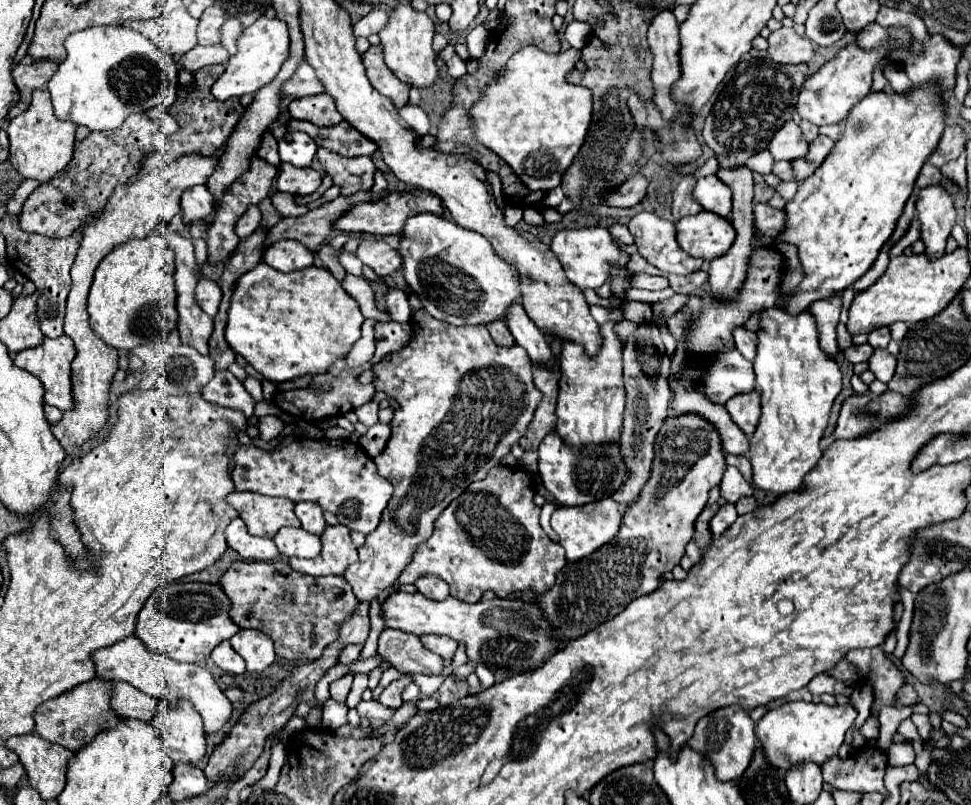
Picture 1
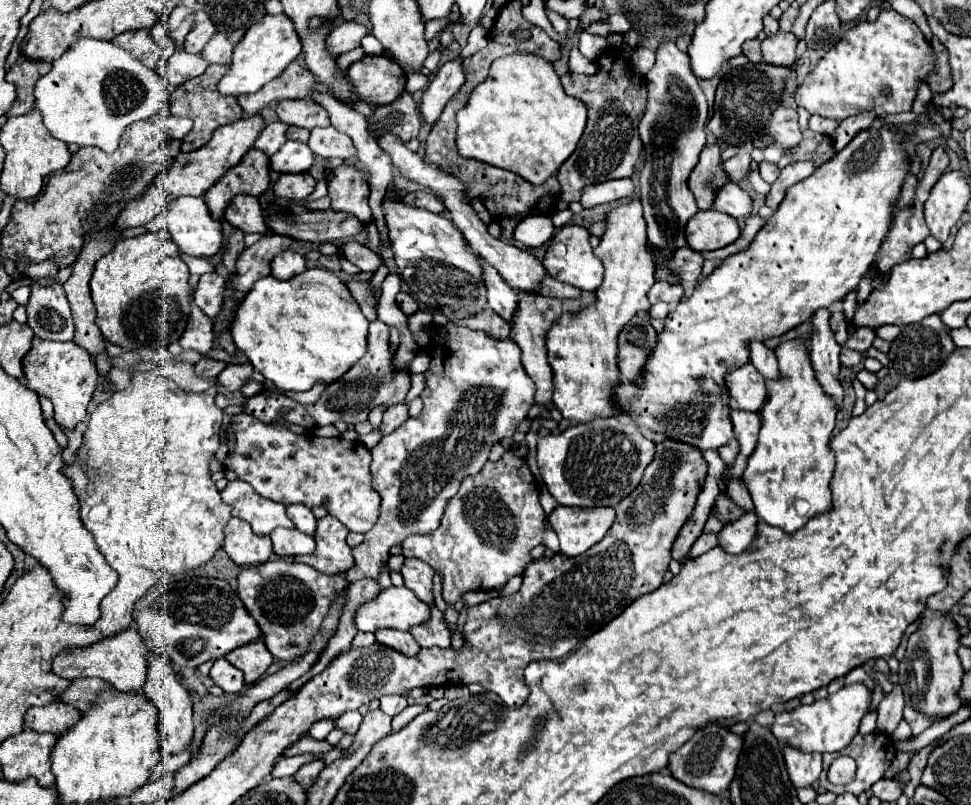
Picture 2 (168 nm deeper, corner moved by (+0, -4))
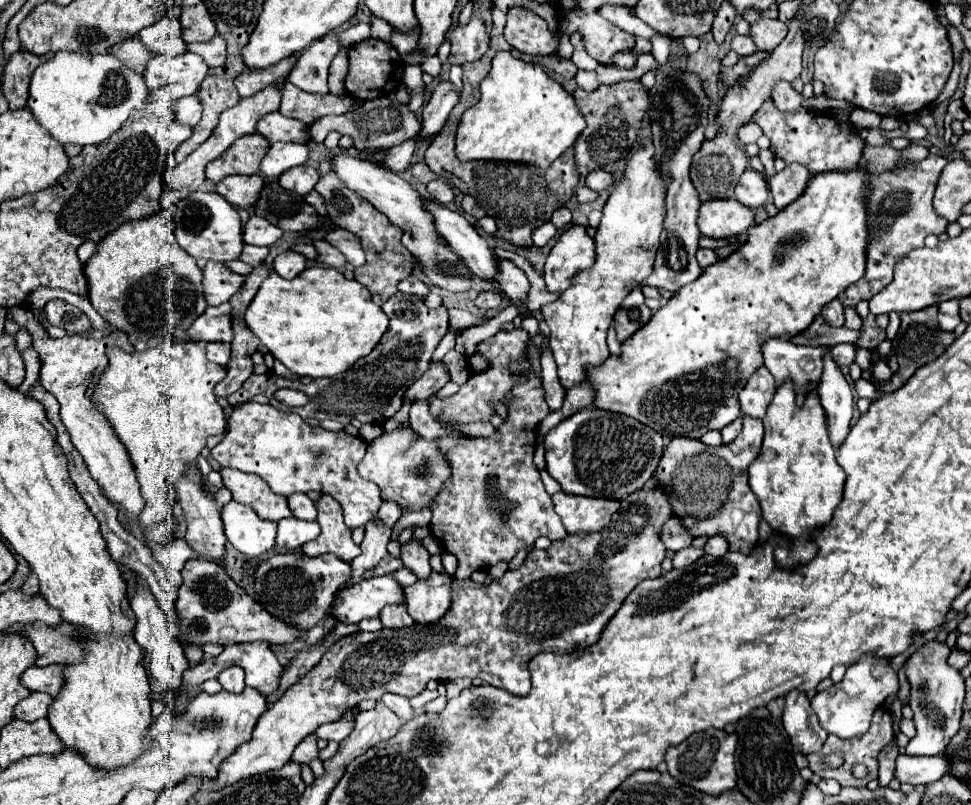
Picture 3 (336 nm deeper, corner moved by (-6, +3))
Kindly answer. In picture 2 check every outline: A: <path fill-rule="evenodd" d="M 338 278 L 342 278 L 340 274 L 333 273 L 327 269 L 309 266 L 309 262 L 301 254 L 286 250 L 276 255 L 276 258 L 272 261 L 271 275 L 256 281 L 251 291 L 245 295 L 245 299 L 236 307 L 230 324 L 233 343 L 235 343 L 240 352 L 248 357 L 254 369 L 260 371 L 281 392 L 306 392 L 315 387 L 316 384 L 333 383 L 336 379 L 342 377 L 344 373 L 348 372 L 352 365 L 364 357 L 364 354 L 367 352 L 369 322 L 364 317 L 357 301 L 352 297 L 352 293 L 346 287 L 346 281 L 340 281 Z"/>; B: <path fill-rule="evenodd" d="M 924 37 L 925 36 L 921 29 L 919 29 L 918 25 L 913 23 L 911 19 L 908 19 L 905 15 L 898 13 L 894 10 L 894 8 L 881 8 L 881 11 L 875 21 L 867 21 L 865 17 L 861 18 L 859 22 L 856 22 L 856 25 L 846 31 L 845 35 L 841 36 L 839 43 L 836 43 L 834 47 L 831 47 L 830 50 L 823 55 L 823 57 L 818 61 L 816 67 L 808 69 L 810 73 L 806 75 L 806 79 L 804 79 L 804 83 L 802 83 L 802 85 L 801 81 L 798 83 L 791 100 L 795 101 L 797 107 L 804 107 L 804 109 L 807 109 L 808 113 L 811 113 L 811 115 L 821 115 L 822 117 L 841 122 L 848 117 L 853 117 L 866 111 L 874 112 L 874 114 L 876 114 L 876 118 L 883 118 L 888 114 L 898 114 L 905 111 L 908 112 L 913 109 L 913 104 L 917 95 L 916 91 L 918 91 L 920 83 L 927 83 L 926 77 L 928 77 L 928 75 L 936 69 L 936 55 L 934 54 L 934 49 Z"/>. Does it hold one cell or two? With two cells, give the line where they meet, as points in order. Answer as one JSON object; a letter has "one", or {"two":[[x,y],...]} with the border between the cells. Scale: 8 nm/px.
{"A":{"two":[[309,266],[302,272],[285,280],[279,280],[271,273]]},"B":"one"}

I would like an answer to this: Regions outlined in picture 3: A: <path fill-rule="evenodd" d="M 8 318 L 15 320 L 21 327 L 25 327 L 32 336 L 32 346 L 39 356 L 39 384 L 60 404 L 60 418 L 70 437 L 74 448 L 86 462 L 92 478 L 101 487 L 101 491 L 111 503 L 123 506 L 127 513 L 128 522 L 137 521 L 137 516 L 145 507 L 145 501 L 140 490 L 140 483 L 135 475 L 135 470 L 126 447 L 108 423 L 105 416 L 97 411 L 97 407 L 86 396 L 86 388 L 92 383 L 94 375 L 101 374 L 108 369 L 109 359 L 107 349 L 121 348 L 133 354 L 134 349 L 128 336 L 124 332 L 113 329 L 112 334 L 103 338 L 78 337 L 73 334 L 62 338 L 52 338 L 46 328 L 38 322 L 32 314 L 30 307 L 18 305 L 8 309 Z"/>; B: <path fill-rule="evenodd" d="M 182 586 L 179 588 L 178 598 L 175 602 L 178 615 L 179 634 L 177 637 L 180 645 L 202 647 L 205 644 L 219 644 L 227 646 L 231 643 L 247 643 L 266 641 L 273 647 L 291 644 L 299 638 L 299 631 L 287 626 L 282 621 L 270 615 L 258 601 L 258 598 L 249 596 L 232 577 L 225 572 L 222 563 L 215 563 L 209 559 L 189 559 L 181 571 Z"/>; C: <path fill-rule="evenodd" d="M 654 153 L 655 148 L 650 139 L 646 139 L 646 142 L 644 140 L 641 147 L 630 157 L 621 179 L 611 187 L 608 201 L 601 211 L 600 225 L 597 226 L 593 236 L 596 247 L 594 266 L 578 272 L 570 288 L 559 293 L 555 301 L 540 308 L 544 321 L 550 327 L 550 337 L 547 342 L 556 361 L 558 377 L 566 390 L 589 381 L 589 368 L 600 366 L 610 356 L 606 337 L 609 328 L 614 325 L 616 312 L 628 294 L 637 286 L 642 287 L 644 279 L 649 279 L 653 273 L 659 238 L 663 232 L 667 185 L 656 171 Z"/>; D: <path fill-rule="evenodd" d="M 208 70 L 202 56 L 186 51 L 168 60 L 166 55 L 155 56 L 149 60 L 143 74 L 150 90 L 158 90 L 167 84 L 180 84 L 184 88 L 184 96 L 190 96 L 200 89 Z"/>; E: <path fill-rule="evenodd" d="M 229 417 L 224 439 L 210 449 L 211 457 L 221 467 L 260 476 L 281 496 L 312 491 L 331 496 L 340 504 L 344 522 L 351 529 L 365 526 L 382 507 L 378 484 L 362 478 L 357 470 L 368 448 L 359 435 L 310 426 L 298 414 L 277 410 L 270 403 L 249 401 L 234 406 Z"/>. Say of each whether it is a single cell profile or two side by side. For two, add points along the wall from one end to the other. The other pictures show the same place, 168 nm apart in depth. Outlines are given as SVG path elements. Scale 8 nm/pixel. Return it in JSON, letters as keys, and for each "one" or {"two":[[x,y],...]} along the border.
{"A":"one","B":"one","C":"one","D":"one","E":"one"}

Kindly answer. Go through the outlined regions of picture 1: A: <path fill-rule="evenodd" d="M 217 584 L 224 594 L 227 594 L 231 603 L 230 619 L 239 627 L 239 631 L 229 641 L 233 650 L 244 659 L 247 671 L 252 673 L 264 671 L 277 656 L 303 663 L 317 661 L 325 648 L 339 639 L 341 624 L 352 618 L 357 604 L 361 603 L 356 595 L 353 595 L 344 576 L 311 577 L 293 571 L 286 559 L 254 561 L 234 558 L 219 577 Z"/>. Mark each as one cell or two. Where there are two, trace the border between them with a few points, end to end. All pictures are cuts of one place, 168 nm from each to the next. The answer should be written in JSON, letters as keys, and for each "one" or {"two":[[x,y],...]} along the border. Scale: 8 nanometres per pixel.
{"A":{"two":[[239,628],[248,627],[262,630],[271,639],[276,656]]}}

